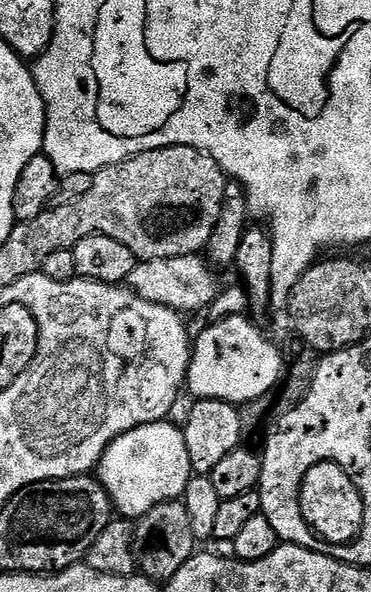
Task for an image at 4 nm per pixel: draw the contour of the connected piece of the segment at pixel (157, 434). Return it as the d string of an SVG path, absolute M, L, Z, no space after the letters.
M172 421L130 429L105 449L98 468L100 484L112 498L113 508L129 521L142 518L158 505L179 500L193 477L183 430Z

